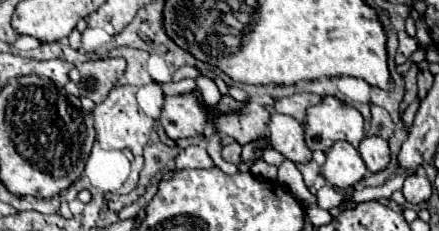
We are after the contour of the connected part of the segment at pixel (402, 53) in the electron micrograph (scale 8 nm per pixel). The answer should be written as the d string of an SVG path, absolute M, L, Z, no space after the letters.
M405 30L399 32L399 50L397 50L397 56L395 56L395 62L397 64L403 64L409 60L409 56L419 48L419 40L409 36Z

